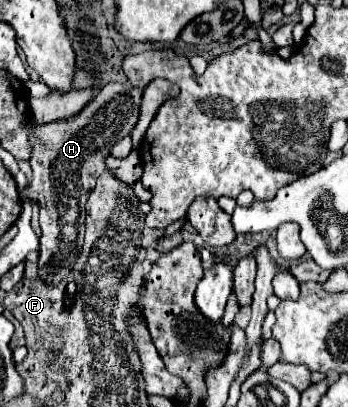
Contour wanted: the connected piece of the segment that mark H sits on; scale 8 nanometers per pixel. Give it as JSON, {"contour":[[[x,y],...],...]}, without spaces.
{"contour":[[[109,82],[87,106],[63,120],[31,128],[35,140],[35,156],[31,156],[33,180],[23,192],[23,200],[37,200],[41,204],[41,248],[39,248],[39,278],[47,286],[57,286],[67,278],[79,252],[85,234],[85,204],[95,186],[95,180],[105,170],[103,158],[111,148],[125,138],[139,118],[141,88],[129,84]]]}

